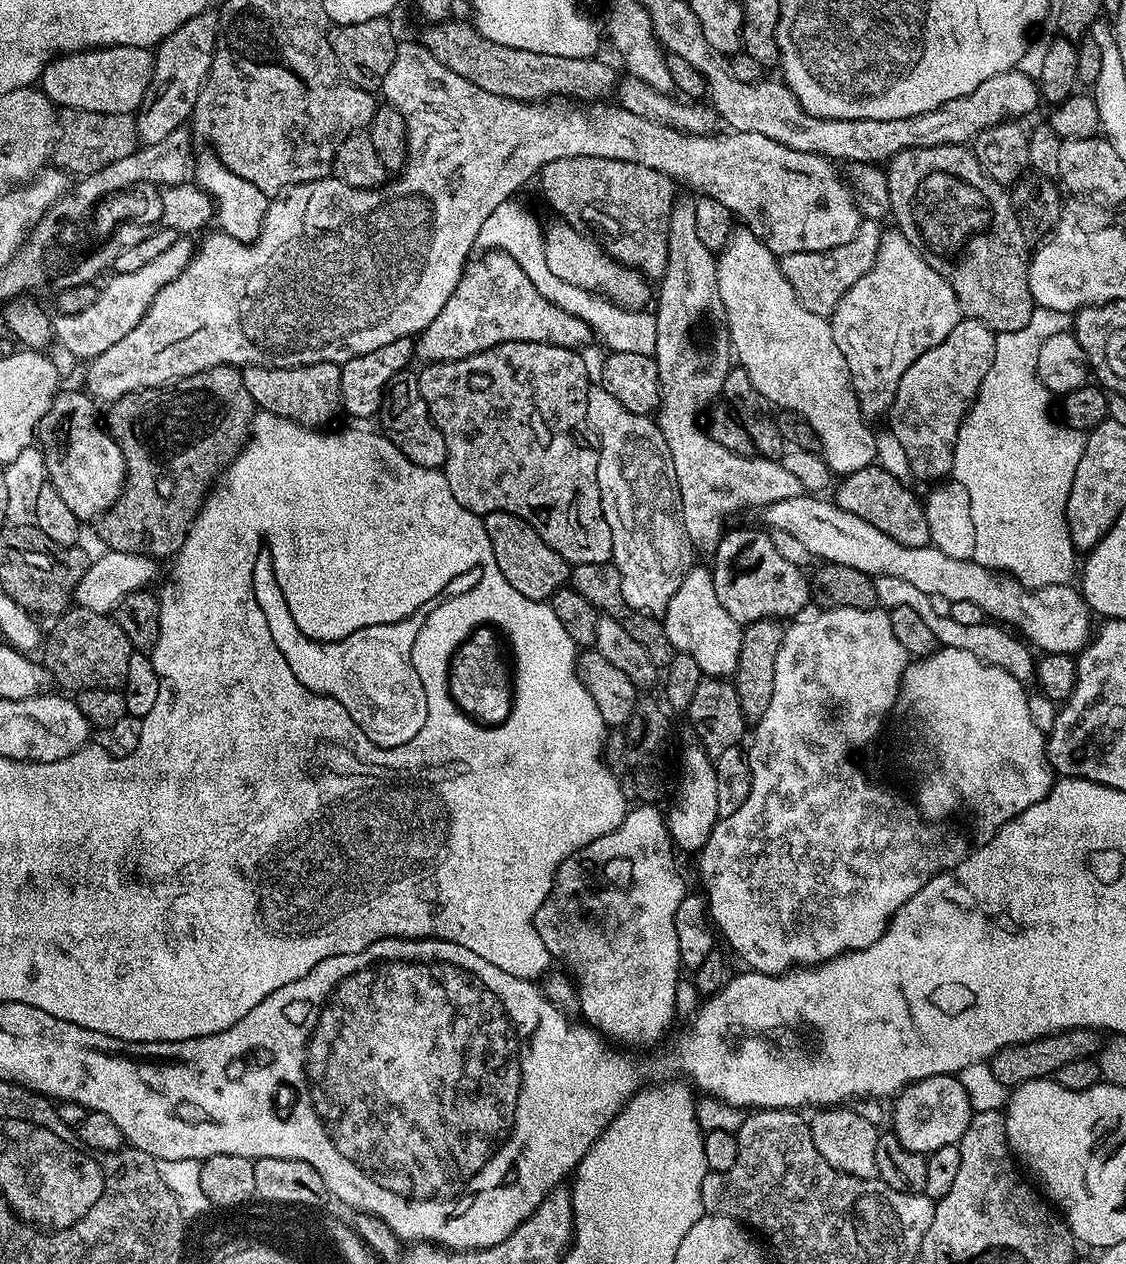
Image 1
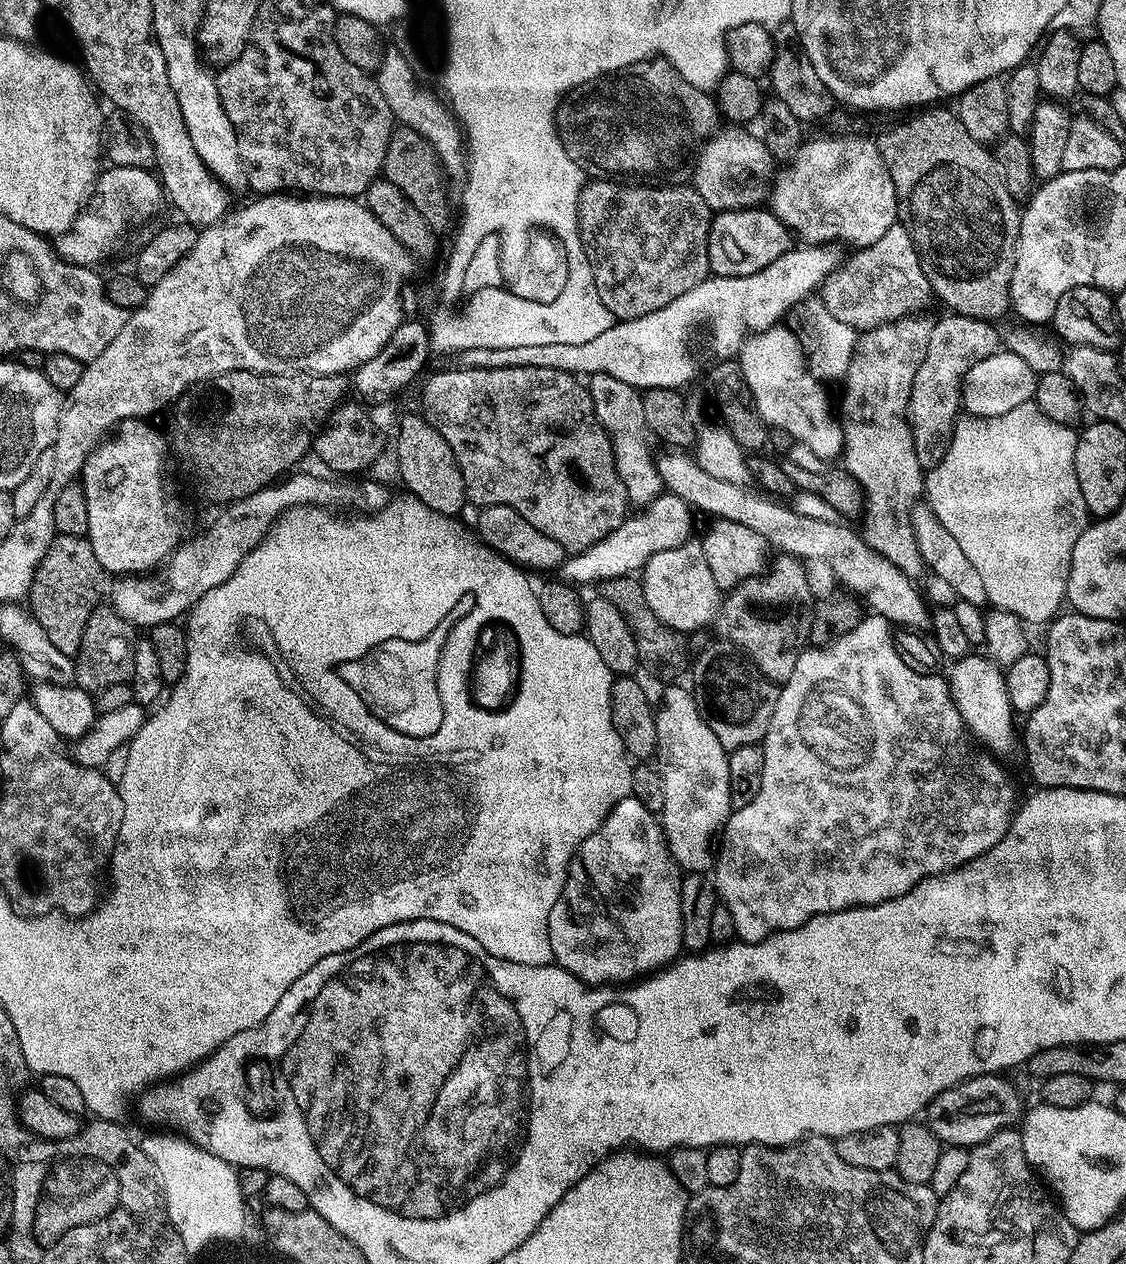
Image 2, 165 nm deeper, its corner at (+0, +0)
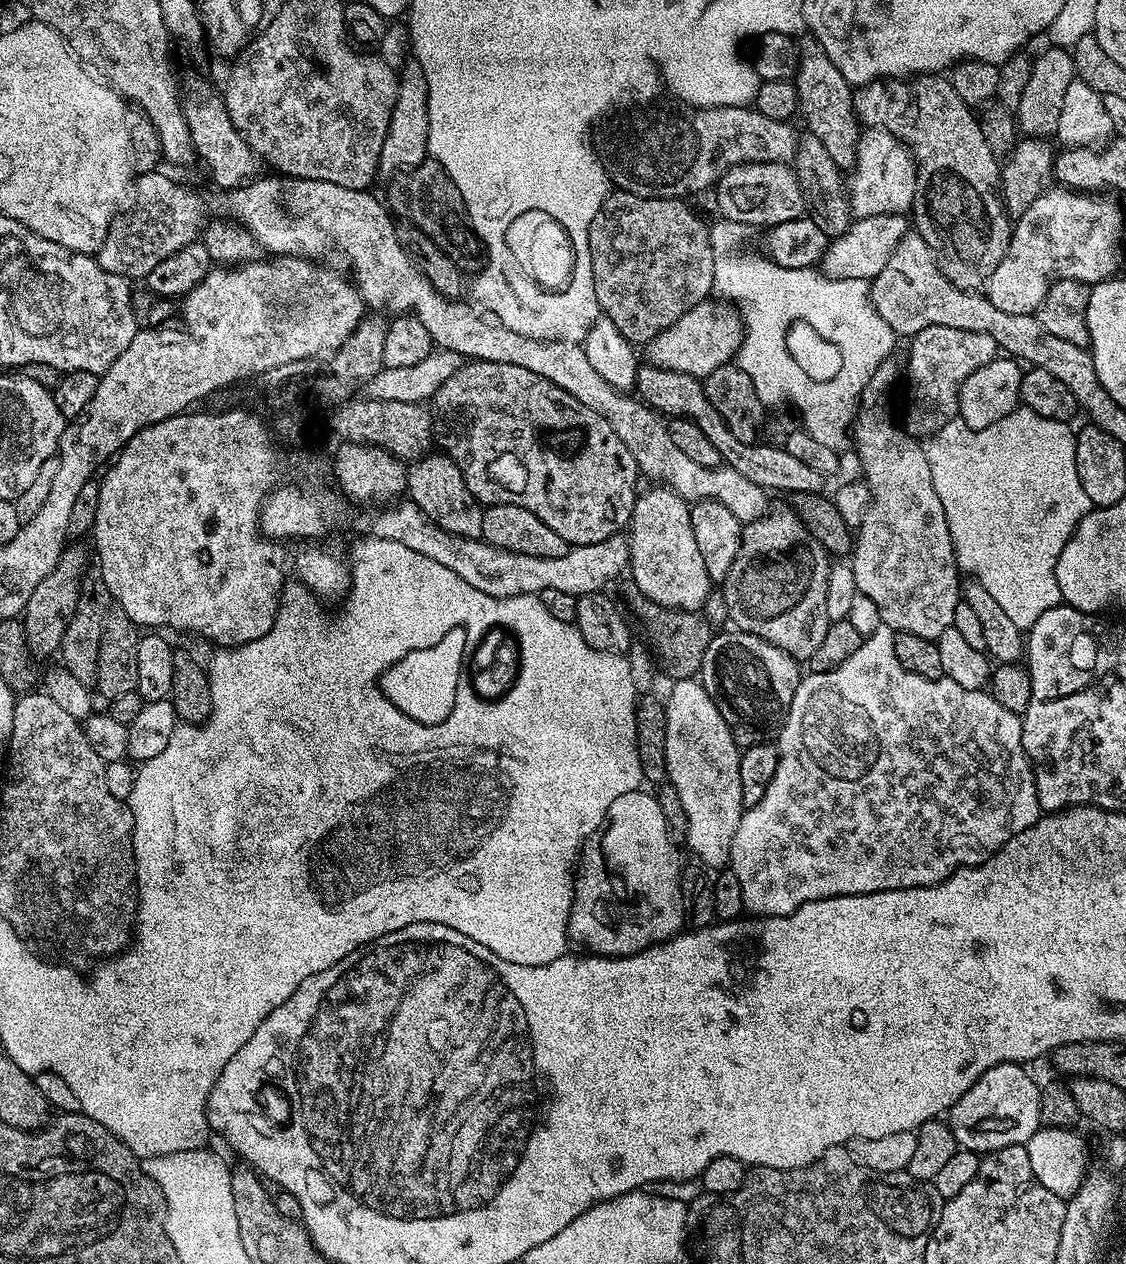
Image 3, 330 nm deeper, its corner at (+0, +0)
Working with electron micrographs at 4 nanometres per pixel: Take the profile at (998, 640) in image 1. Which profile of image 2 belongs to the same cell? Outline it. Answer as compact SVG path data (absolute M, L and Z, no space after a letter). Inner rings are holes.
M689 455L659 457L656 469L661 485L671 495L685 500L693 509L701 508L704 512L710 512L714 518L750 526L750 530L754 530L754 534L762 534L764 541L773 549L781 548L781 553L793 558L801 561L819 558L825 561L830 565L830 570L834 570L837 581L849 593L859 597L867 607L869 604L872 607L869 609L875 615L883 616L889 624L921 630L929 627L930 608L924 605L919 590L912 585L913 577L875 552L857 529L855 532L847 528L847 523L818 522L818 518L806 518L806 514L798 514L795 507L788 505L787 508L782 504L784 502L769 498L759 491L750 492L752 490L749 487L722 482L706 474L706 470L702 470Z

